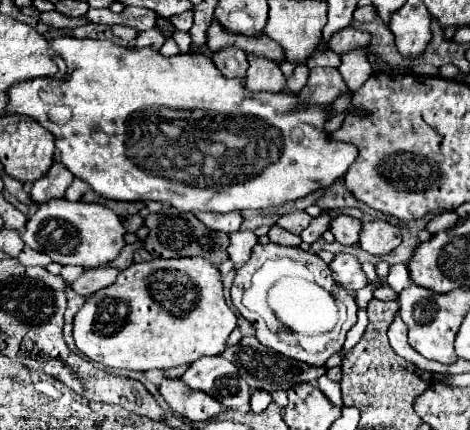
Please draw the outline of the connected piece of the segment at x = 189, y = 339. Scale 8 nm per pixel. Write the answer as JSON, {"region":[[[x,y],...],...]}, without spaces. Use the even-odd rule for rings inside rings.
{"region":[[[152,258],[148,262],[132,264],[122,270],[116,282],[92,294],[74,318],[76,348],[92,362],[108,368],[124,370],[166,370],[182,364],[194,364],[202,356],[218,356],[226,350],[226,340],[236,328],[236,314],[228,308],[222,294],[220,272],[206,258]]]}

